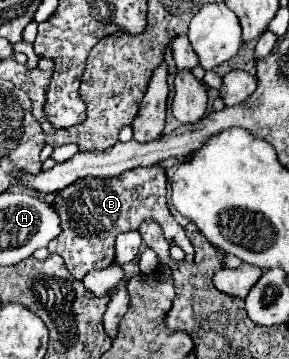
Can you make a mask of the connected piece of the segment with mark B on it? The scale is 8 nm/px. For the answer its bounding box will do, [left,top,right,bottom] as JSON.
[48,165,194,279]

